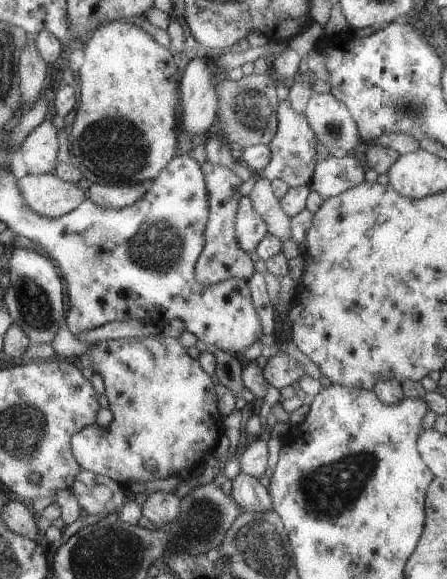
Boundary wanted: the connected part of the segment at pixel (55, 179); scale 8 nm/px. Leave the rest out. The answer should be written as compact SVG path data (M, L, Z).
M55 173L28 174L18 184L28 208L50 218L72 212L87 196L78 183L62 180Z

